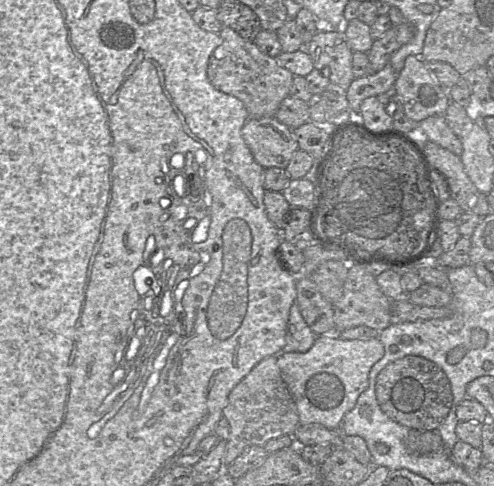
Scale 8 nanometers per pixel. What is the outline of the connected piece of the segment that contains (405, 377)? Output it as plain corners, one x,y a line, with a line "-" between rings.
408,355
389,363
377,376
376,398
381,410
410,430
437,430
447,418
453,402
450,381
433,361

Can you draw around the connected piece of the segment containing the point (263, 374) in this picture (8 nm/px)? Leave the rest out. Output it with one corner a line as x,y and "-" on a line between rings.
277,356
260,361
230,392
223,409
229,423
229,437
224,455
224,470
242,451
250,446
263,446
271,439
293,435
299,425
296,405
288,391
279,367

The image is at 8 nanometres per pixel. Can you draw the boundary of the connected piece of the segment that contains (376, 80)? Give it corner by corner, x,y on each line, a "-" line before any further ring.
390,63
381,70
364,77
354,78
347,88
347,99
354,118
360,118
359,109
362,101
368,97
382,93
391,93
397,73

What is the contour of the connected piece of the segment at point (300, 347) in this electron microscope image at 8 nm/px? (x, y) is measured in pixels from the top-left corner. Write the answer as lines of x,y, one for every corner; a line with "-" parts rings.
294,304
290,308
286,342
281,353
289,352
307,352
314,344
317,336
312,332
303,319
298,304

